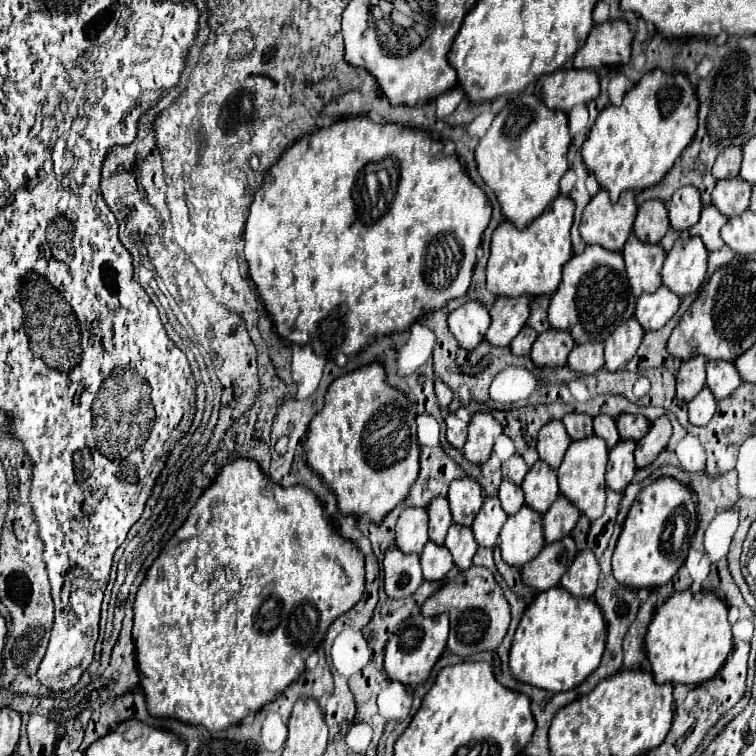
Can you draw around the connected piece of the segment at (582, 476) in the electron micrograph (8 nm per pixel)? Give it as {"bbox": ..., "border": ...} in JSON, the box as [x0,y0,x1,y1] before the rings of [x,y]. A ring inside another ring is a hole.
{"bbox":[557,437,609,519],"border":[[[587,437],[581,441],[573,441],[565,453],[565,459],[561,467],[557,469],[559,479],[559,491],[563,497],[567,497],[585,517],[597,519],[603,515],[605,509],[605,465],[607,465],[609,449],[603,439],[599,437]]]}

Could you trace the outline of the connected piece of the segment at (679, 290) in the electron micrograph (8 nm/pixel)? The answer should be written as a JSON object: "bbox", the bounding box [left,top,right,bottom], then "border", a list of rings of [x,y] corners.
{"bbox":[661,235,707,297],"border":[[[685,235],[677,239],[661,267],[663,285],[679,297],[697,293],[705,281],[707,253],[699,237]]]}

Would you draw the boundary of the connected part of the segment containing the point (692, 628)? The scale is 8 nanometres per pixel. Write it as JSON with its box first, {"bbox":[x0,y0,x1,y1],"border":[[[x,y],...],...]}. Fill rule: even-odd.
{"bbox":[645,591,733,685],"border":[[[679,591],[657,611],[645,637],[647,657],[657,683],[699,685],[717,675],[733,649],[727,605],[711,591]]]}

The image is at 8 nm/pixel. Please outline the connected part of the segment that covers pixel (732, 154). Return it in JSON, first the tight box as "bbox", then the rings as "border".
{"bbox":[713,147,741,179],"border":[[[727,147],[715,161],[713,165],[713,177],[727,179],[727,177],[737,177],[741,169],[741,149],[739,147]]]}

